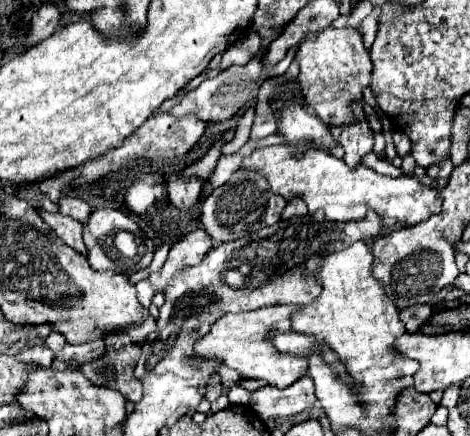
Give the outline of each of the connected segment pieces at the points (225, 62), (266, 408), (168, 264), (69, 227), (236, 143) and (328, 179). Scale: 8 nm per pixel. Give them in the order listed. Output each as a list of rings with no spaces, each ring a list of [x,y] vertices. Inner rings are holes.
[[[248,34],[246,38],[242,38],[240,42],[232,44],[222,58],[220,68],[228,68],[232,64],[246,64],[258,50],[260,50],[260,36],[258,34]]]
[[[304,376],[296,384],[282,388],[282,390],[274,386],[266,386],[266,388],[252,392],[250,406],[262,420],[268,420],[276,416],[286,418],[286,416],[298,414],[310,408],[314,402],[316,402],[314,382],[310,376]]]
[[[194,230],[190,232],[186,238],[182,238],[180,242],[176,242],[164,262],[164,268],[156,274],[150,274],[150,284],[154,290],[164,290],[166,282],[170,280],[172,274],[176,274],[178,270],[192,266],[192,264],[200,264],[202,258],[210,252],[212,248],[212,238],[204,232],[204,230]]]
[[[40,210],[40,216],[44,218],[44,222],[56,232],[56,236],[68,244],[70,248],[74,248],[76,252],[80,254],[88,254],[88,248],[82,240],[82,224],[80,222],[74,222],[70,216],[62,216],[62,214],[50,214],[50,212],[44,212]]]
[[[254,107],[246,110],[238,121],[234,139],[222,147],[221,155],[237,152],[248,141],[255,116],[256,111]]]
[[[288,144],[258,148],[254,150],[252,156],[244,158],[242,166],[264,172],[268,176],[272,192],[284,196],[286,200],[302,198],[308,204],[310,214],[316,210],[324,210],[326,218],[332,222],[362,220],[368,208],[374,210],[382,218],[398,220],[394,226],[386,226],[384,234],[424,222],[432,214],[438,214],[442,208],[442,200],[438,192],[428,186],[422,186],[416,178],[408,178],[408,176],[390,178],[366,166],[348,168],[344,160],[338,160],[330,156],[328,152],[314,150],[314,148],[308,148],[308,154],[304,154],[302,158],[296,158],[294,156],[296,150],[298,148],[292,148]]]

